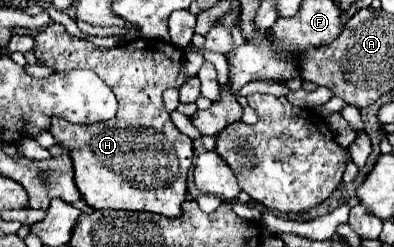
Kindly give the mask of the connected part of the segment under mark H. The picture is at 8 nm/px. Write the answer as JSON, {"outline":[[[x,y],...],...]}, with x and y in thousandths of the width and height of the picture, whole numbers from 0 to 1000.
{"outline":[[[127,93],[119,113],[96,134],[89,146],[89,223],[99,239],[99,263],[142,271],[142,287],[175,287],[185,279],[198,279],[198,271],[223,271],[234,279],[259,328],[269,328],[269,344],[289,368],[289,385],[299,393],[299,466],[289,482],[279,482],[274,498],[259,498],[259,506],[183,506],[162,482],[137,482],[132,490],[132,522],[127,538],[152,571],[152,587],[162,595],[178,595],[178,636],[188,652],[188,692],[193,692],[193,749],[208,781],[208,806],[234,838],[234,846],[315,846],[315,854],[381,854],[381,862],[401,862],[401,870],[416,870],[416,879],[457,879],[462,870],[462,822],[472,814],[472,717],[477,717],[477,692],[482,692],[482,668],[487,668],[487,644],[492,644],[492,587],[487,587],[487,563],[472,555],[467,538],[457,538],[447,522],[447,506],[437,498],[431,466],[421,457],[416,441],[416,417],[411,417],[411,377],[431,352],[457,352],[477,328],[477,296],[462,296],[462,206],[426,174],[426,166],[391,166],[391,158],[335,158],[325,174],[310,174],[310,182],[294,182],[294,190],[244,190],[234,182],[228,166],[213,166],[213,158],[193,158],[183,142],[173,142],[160,101],[150,93]]]}

